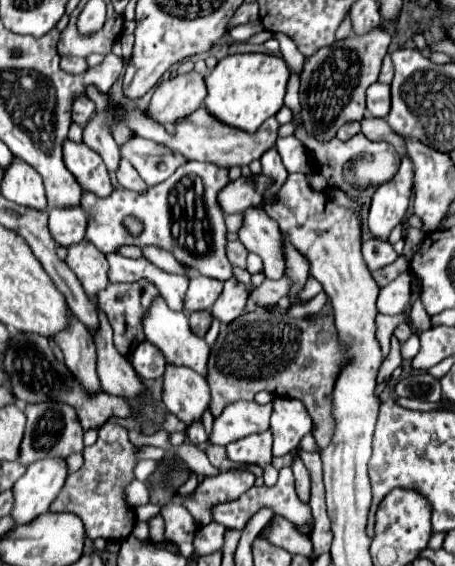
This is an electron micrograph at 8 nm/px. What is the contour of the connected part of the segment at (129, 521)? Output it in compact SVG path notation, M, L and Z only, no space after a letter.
M106 423L98 429L98 441L92 445L92 447L86 447L84 449L84 465L76 471L76 473L70 473L62 491L58 493L58 497L52 501L50 505L50 511L52 513L60 513L60 511L68 511L68 513L74 513L82 519L84 527L86 527L86 535L90 539L98 539L98 537L104 537L108 541L124 541L132 527L134 527L134 509L126 505L124 501L124 487L134 479L132 475L132 469L136 465L136 447L130 443L128 439L128 429L118 425L118 423Z

